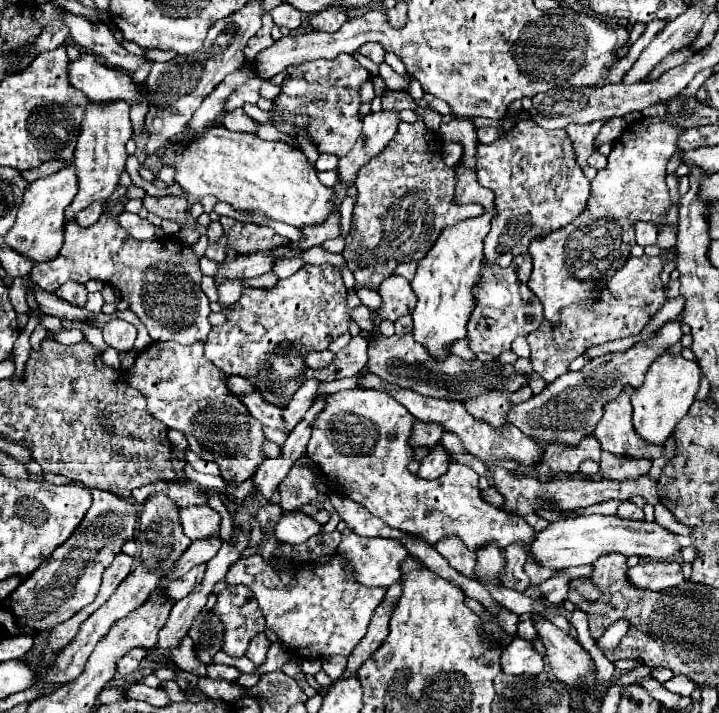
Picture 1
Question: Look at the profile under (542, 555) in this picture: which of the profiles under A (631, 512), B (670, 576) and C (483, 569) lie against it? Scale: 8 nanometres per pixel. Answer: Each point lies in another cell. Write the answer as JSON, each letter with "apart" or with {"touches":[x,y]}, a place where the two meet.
{"A":{"touches":[628,519]},"B":{"touches":[654,559]},"C":"apart"}

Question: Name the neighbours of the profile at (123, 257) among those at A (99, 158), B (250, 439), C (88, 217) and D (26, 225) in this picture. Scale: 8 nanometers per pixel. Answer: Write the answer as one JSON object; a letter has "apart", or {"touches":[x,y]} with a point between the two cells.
{"A":{"touches":[112,193]},"B":{"touches":[179,343]},"C":{"touches":[92,223]},"D":{"touches":[59,250]}}

